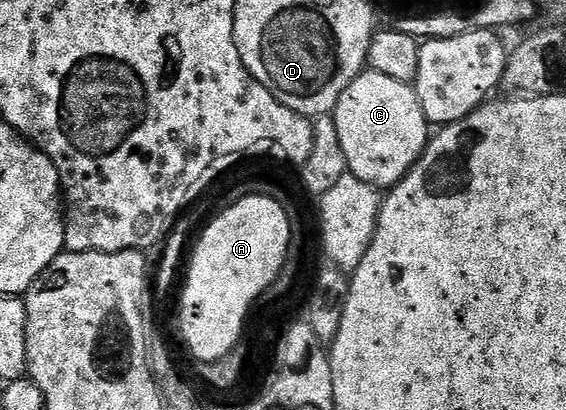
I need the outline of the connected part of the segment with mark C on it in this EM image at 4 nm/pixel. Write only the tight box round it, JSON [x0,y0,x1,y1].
[334,72,430,188]

